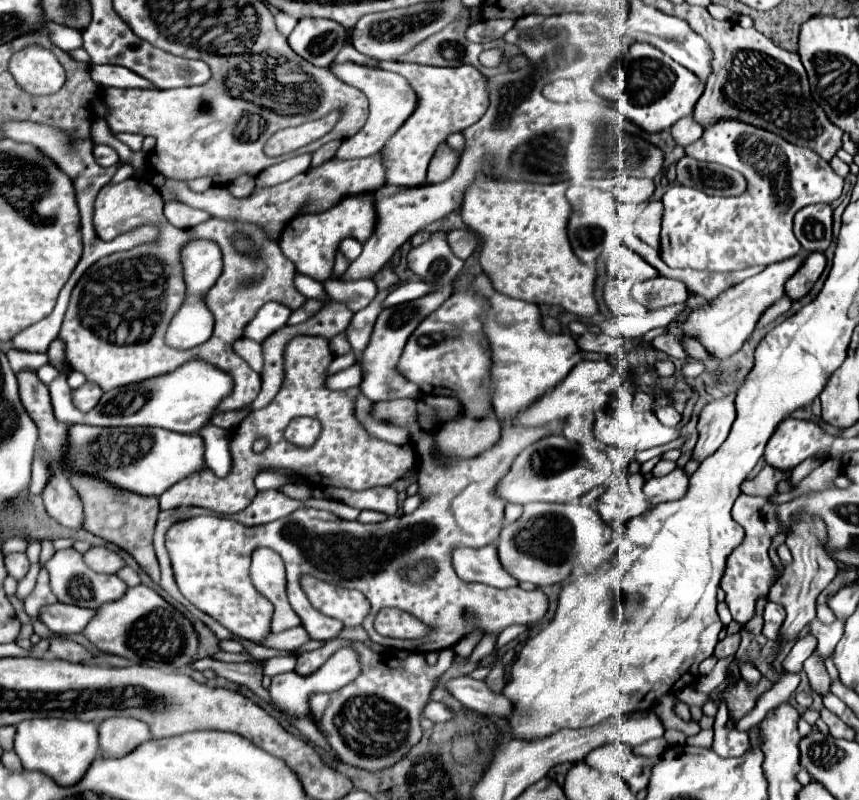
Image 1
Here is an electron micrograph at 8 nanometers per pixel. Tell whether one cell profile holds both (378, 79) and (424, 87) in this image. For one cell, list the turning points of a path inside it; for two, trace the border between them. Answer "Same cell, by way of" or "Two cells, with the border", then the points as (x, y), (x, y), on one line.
Two cells, with the border (390, 137), (394, 134), (394, 131), (397, 131), (403, 125), (403, 122), (410, 116), (410, 113), (413, 113), (417, 97), (403, 76), (385, 70)

